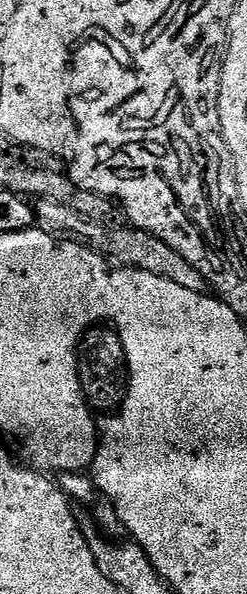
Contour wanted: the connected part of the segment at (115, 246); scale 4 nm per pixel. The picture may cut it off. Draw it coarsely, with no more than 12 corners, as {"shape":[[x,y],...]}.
{"shape":[[41,199],[35,225],[118,266],[196,293],[207,282],[179,251],[136,227],[101,225]]}

